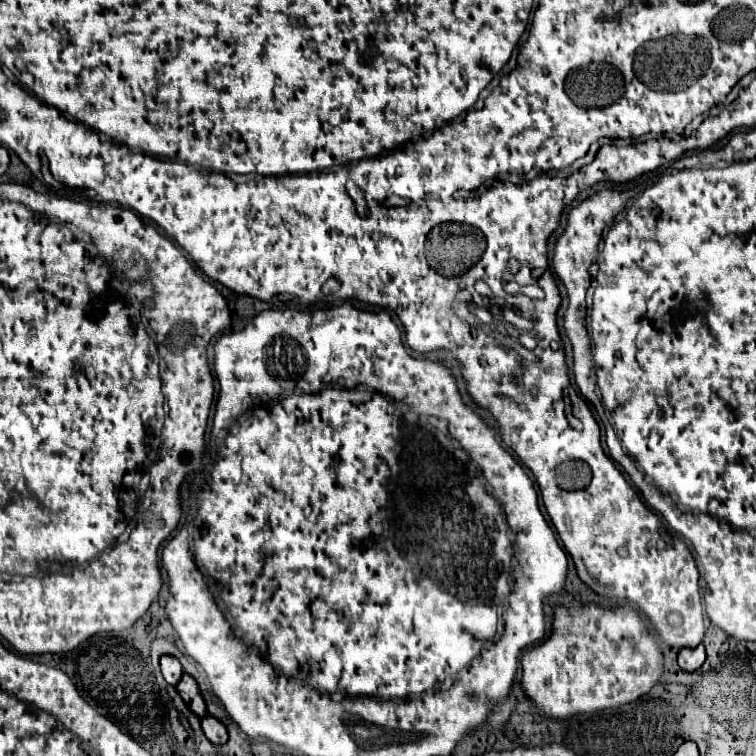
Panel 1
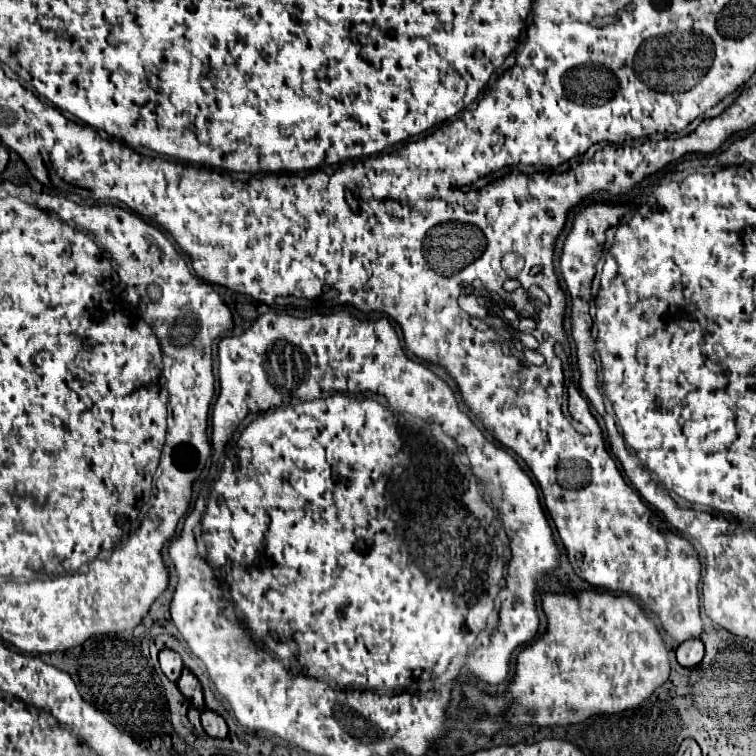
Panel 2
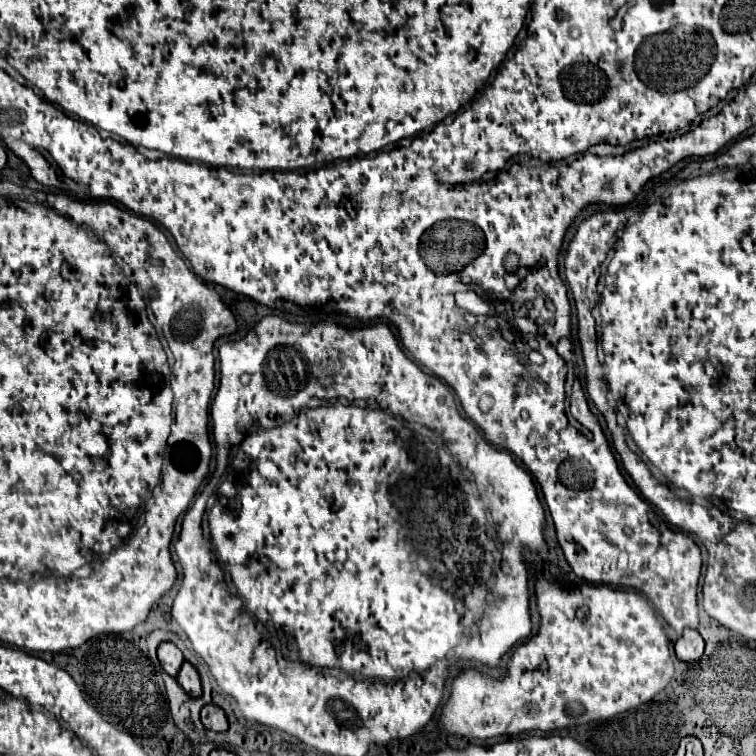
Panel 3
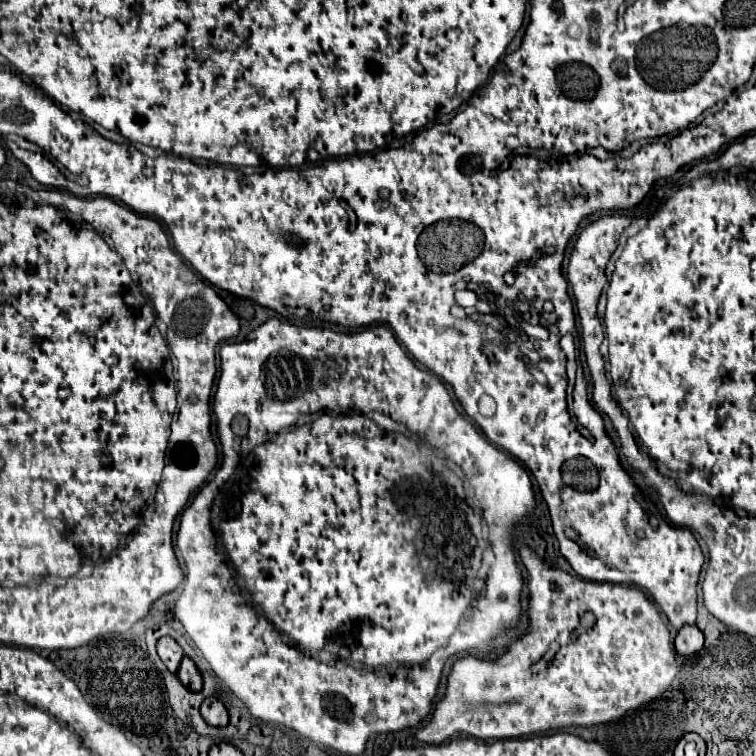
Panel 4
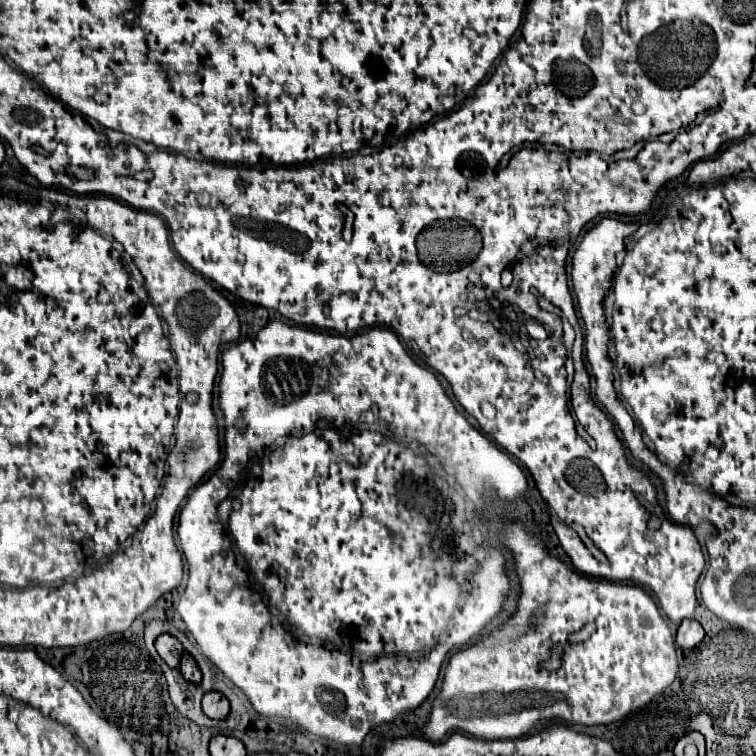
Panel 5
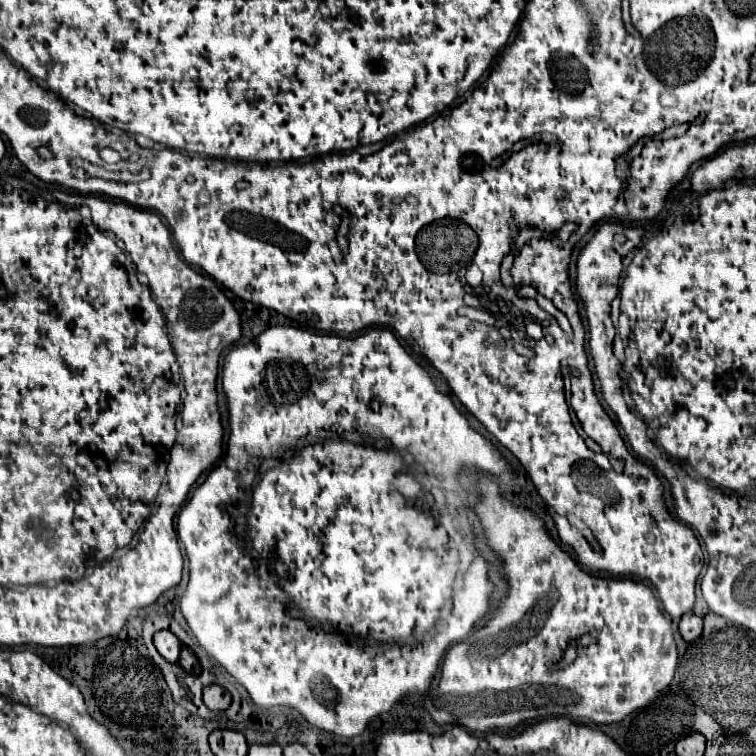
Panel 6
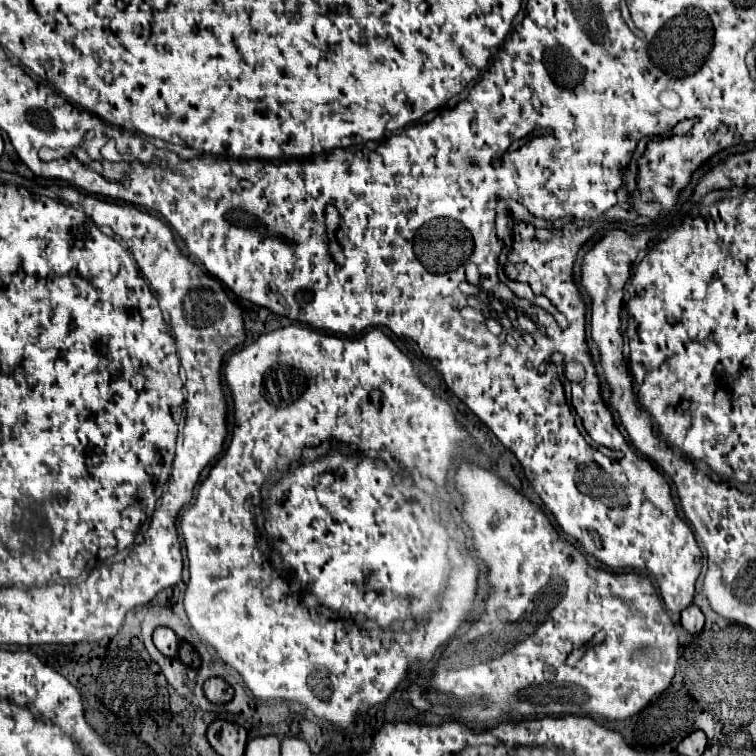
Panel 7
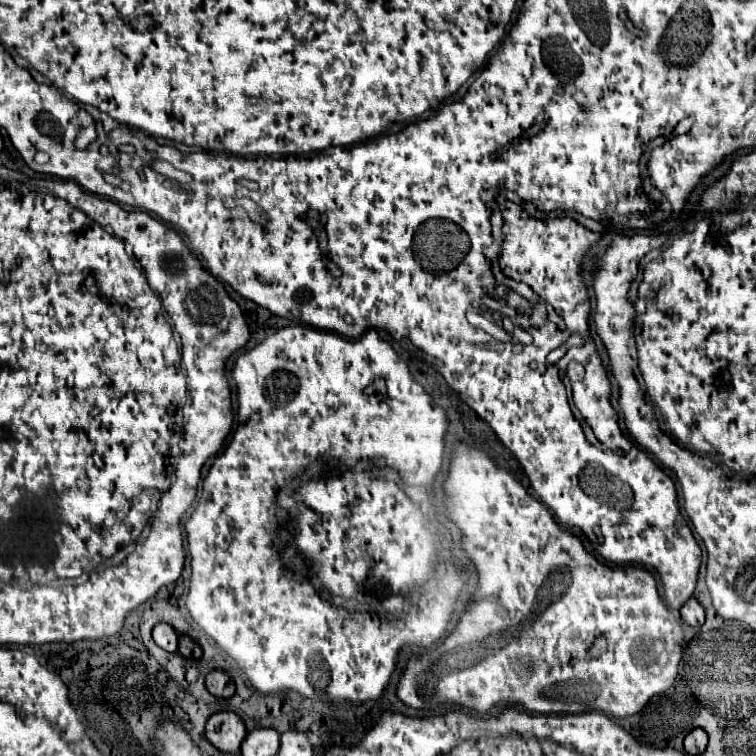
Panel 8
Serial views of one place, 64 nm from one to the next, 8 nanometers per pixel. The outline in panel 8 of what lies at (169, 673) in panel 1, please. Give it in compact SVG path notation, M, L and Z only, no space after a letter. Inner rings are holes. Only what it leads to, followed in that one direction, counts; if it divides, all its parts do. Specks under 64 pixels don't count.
M164 622L156 624L154 630L152 630L152 636L154 636L154 642L160 648L164 648L168 652L176 652L176 648L178 648L178 634L176 634L176 630L170 624L164 624Z

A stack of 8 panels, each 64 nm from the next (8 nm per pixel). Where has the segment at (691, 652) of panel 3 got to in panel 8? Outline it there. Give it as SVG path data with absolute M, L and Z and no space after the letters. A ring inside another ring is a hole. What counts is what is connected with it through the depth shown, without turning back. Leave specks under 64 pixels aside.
M694 596L684 602L684 606L680 608L680 614L682 614L684 622L688 622L690 626L702 626L704 624L704 608L700 606L700 602Z

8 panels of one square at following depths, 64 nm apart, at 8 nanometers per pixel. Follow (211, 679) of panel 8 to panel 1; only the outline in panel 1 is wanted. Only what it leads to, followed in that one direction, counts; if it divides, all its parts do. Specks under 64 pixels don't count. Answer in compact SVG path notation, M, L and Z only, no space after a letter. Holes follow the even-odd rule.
M206 714L206 716L202 718L202 730L204 730L206 738L208 738L212 744L224 744L224 742L228 740L226 726L224 726L218 718L214 718L214 716L210 716L210 714Z

